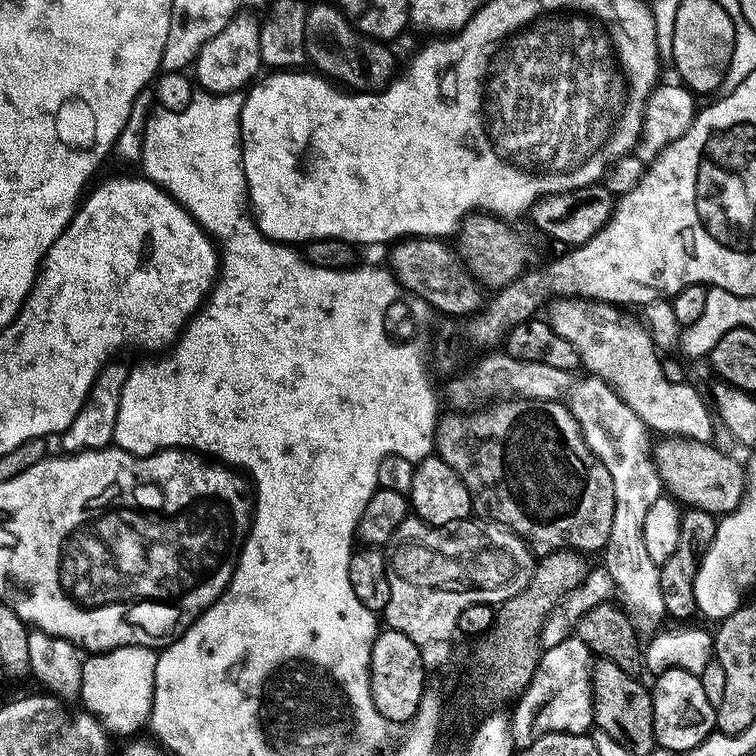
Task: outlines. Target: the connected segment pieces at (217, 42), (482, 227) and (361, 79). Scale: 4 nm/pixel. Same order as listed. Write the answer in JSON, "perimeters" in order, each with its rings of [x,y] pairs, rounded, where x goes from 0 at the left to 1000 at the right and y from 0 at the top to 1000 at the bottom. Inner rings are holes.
{"perimeters":[[[[328,13],[315,15],[278,56],[267,61],[257,86],[257,106],[269,120],[317,122],[327,118],[345,99],[347,83],[343,69],[345,28],[337,26],[332,20],[337,21]]],[[[620,283],[608,292],[602,308],[601,332],[614,349],[614,356],[628,368],[636,382],[668,381],[700,353],[698,323],[671,295],[671,290],[649,283]]],[[[423,5],[407,13],[403,53],[409,83],[414,83],[425,99],[467,120],[504,122],[522,104],[524,77],[513,63],[516,61],[478,46],[459,20],[443,7]]]]}

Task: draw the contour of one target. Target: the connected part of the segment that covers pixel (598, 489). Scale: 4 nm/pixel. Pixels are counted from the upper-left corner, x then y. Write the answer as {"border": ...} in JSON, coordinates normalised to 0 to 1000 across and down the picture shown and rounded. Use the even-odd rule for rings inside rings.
{"border":[[[684,524],[646,532],[628,542],[598,542],[591,548],[578,554],[574,598],[616,638],[631,684],[642,683],[642,689],[689,709],[714,733],[735,726],[792,731],[804,721],[807,696],[812,696],[812,638],[807,622],[775,587],[767,560],[750,533]]]}

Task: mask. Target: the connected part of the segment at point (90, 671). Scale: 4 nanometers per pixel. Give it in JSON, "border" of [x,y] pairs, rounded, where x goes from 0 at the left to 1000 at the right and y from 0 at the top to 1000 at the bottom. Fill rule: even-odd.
{"border":[[[167,854],[126,864],[111,873],[104,930],[111,930],[110,940],[127,948],[138,967],[149,975],[179,975],[175,972],[200,954],[206,869],[208,864],[200,857]]]}

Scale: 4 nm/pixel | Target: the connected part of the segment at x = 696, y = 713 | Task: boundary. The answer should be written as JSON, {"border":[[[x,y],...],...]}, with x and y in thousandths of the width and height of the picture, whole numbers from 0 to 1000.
{"border":[[[888,884],[872,890],[866,899],[868,906],[861,906],[860,914],[868,983],[884,995],[907,997],[947,968],[947,933],[934,923],[926,896],[907,886]]]}

